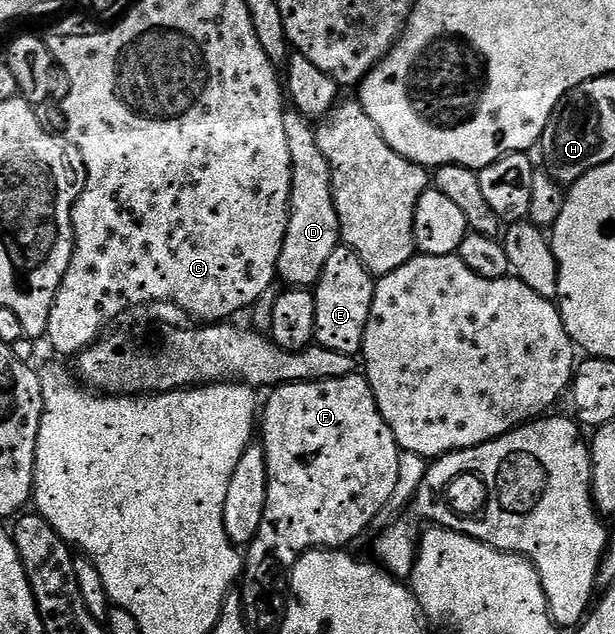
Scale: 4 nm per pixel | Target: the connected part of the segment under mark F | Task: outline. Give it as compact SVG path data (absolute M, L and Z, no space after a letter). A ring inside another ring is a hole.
M359 372L352 373L348 377L343 377L342 379L326 379L325 381L295 381L293 385L278 385L275 386L271 390L272 393L268 397L268 402L263 402L262 405L262 416L258 421L258 437L262 442L264 447L264 454L266 455L266 471L268 472L268 486L266 487L266 507L264 508L264 514L262 515L262 527L258 527L258 536L252 540L252 544L247 546L246 549L246 564L244 566L244 571L242 574L243 584L248 584L248 601L246 597L246 605L253 609L254 612L260 613L264 609L264 601L272 601L276 596L279 595L280 592L285 592L286 582L289 580L290 574L292 572L292 568L296 566L296 561L300 558L303 553L309 553L312 549L344 549L348 547L348 544L351 541L356 541L360 536L363 535L364 532L367 531L368 528L372 525L372 520L375 519L376 516L379 515L380 512L383 511L384 508L387 507L388 504L392 501L392 496L396 493L396 488L399 487L400 481L402 481L402 475L398 471L398 459L400 458L400 454L402 452L400 448L400 444L394 439L394 431L390 431L390 427L384 422L382 419L382 415L378 411L378 403L374 399L374 391L370 387L370 383L368 382L368 378L361 375Z

